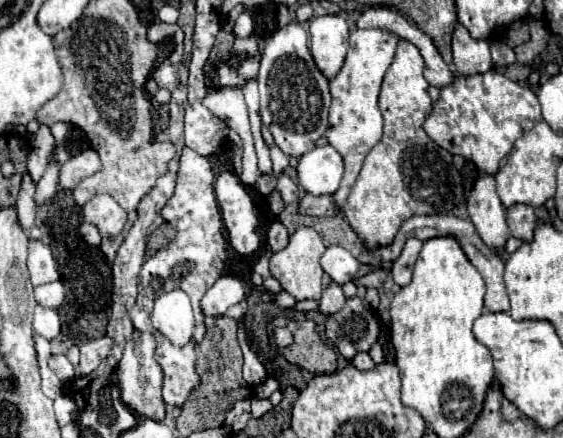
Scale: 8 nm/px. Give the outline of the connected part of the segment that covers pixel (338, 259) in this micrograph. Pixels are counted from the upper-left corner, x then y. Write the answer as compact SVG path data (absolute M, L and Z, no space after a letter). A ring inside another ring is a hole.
M329 246L321 256L321 266L337 284L345 284L353 280L359 270L357 258L341 246Z

